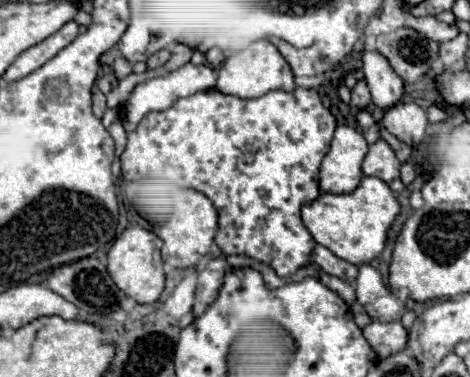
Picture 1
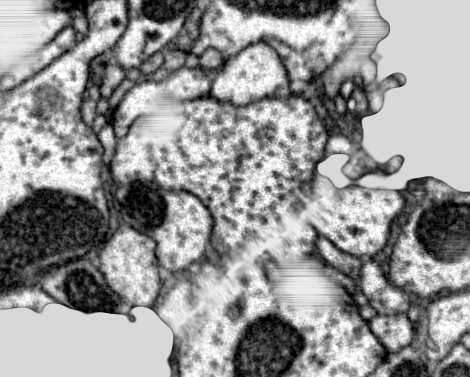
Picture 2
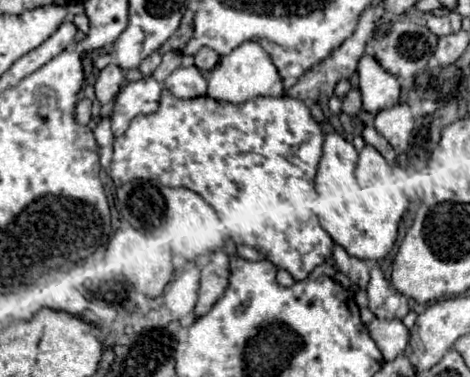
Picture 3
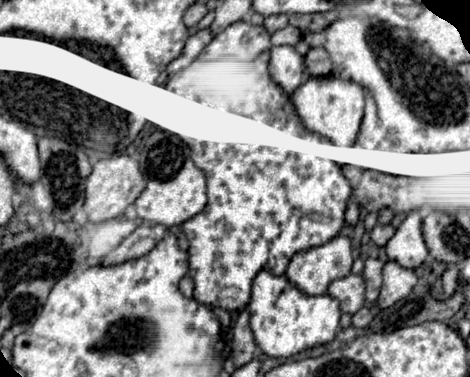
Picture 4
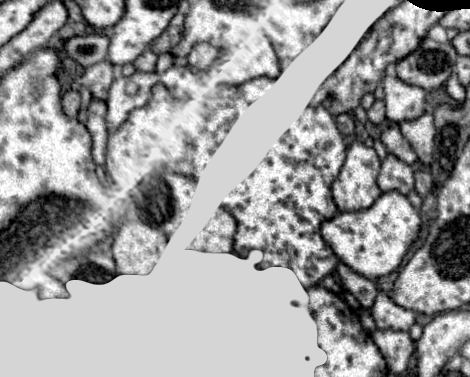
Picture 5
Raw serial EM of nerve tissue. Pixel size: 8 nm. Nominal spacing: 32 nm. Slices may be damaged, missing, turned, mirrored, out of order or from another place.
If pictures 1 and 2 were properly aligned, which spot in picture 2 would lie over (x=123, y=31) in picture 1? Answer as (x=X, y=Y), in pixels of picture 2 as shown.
(x=119, y=36)

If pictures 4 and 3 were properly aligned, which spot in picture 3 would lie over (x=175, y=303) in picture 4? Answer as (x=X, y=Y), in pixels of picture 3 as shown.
(x=285, y=299)

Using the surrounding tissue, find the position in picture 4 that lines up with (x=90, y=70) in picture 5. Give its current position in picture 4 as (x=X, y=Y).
(x=229, y=0)

